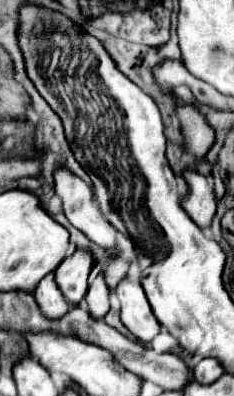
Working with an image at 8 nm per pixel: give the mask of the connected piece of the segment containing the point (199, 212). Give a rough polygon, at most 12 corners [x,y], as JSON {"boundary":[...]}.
{"boundary":[[183,172],[189,184],[181,206],[197,226],[215,216],[213,186],[205,176]]}

